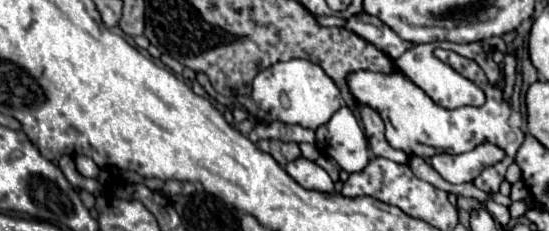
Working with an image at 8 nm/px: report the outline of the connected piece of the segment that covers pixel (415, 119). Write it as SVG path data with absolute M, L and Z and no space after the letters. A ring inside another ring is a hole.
M355 72L353 76L349 76L349 88L359 104L367 104L381 114L387 141L394 148L404 152L409 153L406 146L409 143L412 145L412 140L427 144L431 148L445 150L445 152L469 152L485 140L503 148L507 154L505 160L501 160L501 164L485 168L473 182L479 190L489 192L489 194L499 192L499 186L505 180L505 170L515 160L515 154L517 154L519 146L523 144L525 134L521 132L521 128L509 126L509 116L511 116L509 100L505 100L503 92L491 84L487 84L487 88L483 88L485 96L487 96L483 106L479 106L479 108L463 106L463 108L455 108L455 110L445 110L443 106L435 104L417 84L413 84L401 72L393 72L393 76L375 74L375 72Z

